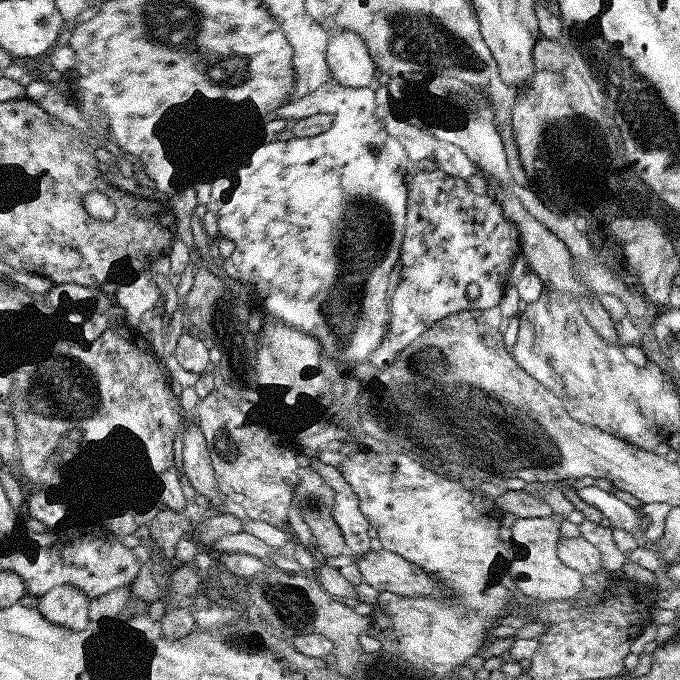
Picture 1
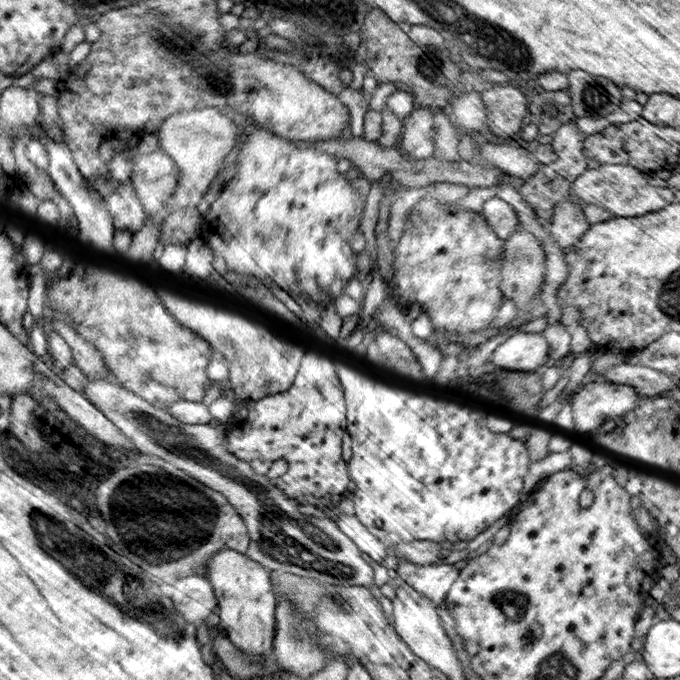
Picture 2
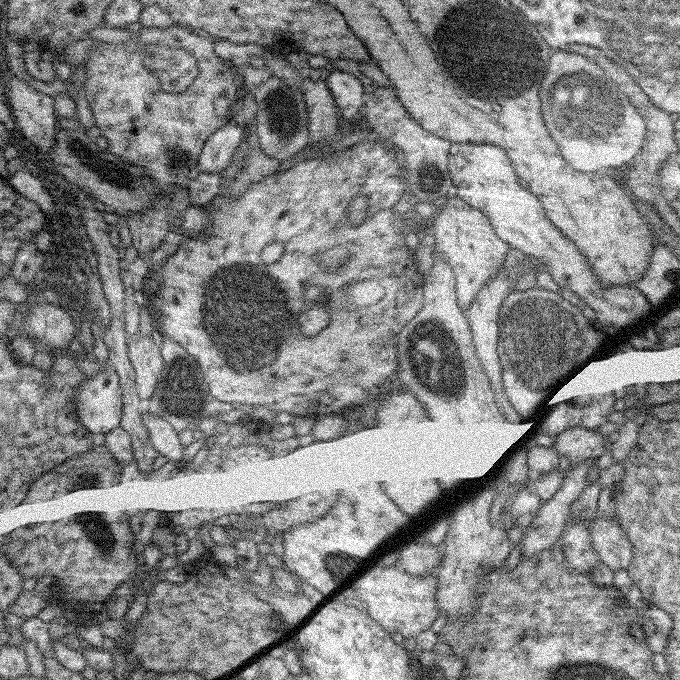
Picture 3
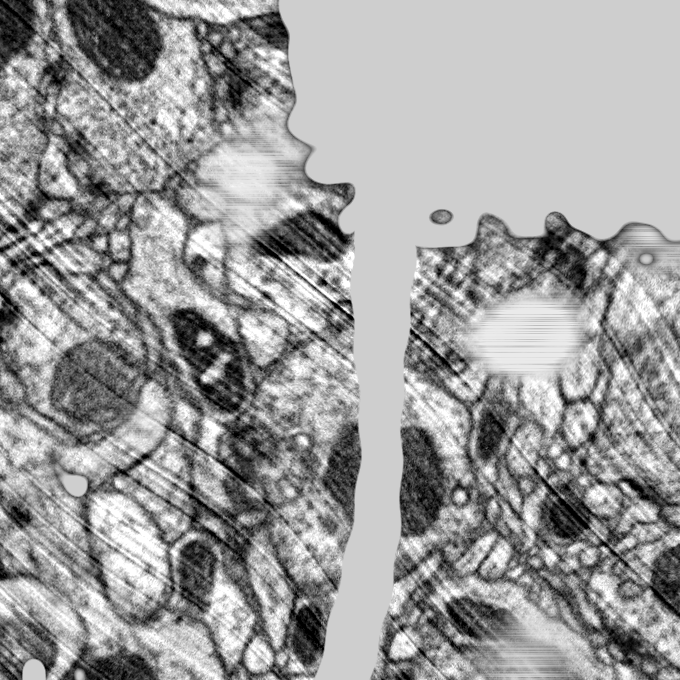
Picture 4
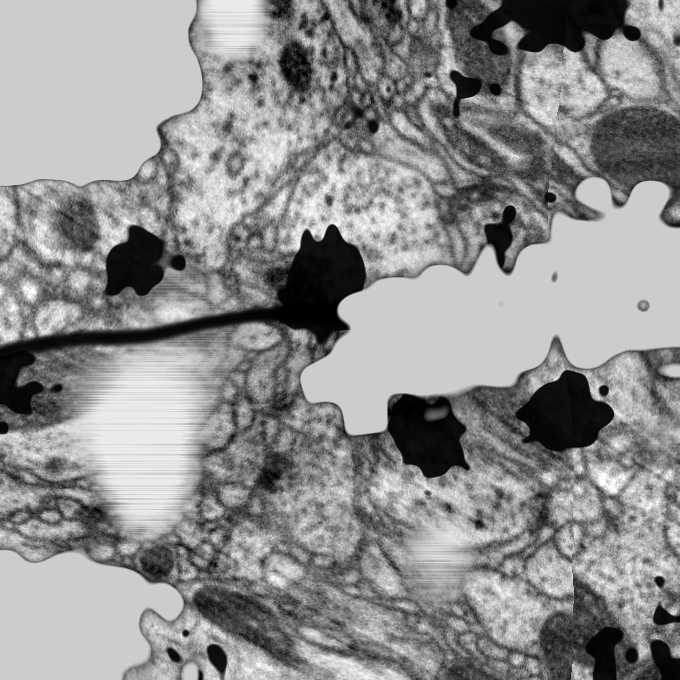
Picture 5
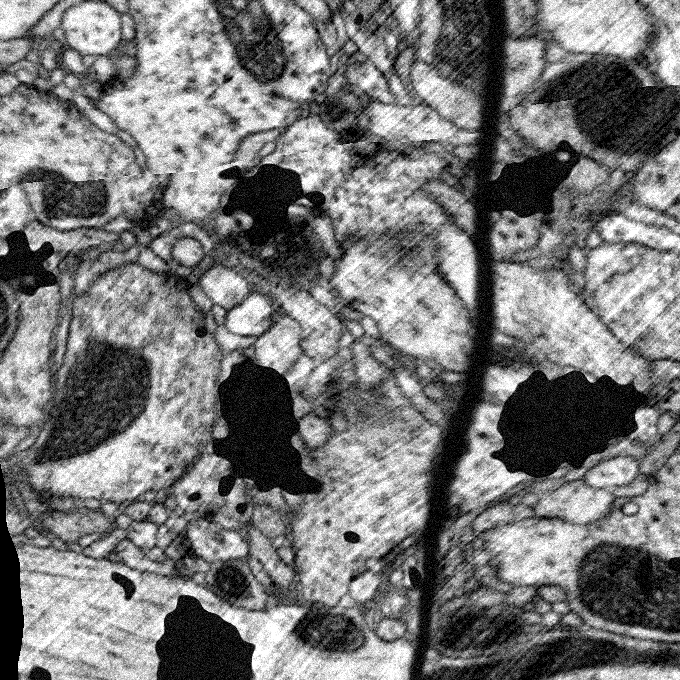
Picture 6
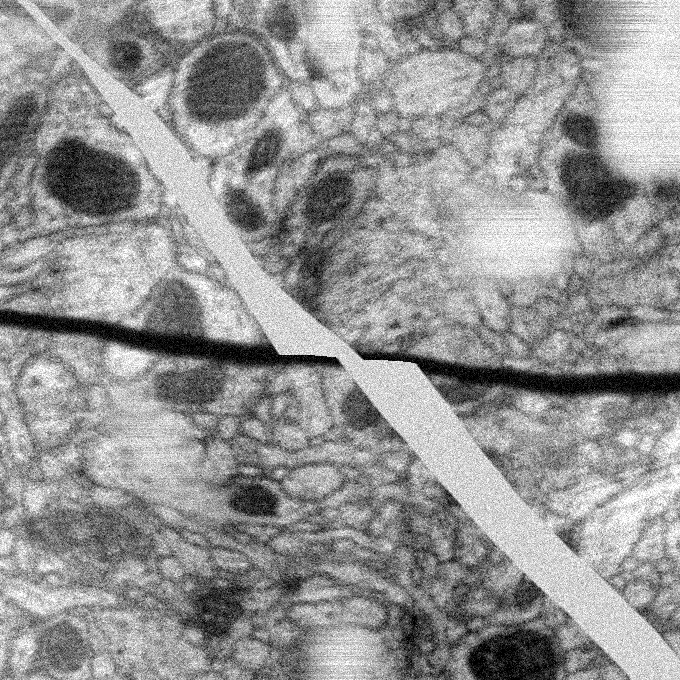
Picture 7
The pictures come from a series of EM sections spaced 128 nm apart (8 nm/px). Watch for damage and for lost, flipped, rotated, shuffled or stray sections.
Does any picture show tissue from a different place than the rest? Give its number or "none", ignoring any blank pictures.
7

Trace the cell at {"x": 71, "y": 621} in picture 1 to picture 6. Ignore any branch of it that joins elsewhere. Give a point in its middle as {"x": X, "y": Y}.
{"x": 133, "y": 557}

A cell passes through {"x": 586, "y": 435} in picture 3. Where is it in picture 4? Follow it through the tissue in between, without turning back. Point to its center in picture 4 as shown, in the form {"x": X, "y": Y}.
{"x": 69, "y": 257}

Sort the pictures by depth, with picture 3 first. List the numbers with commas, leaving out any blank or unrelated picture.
3, 4, 6, 5, 2, 1

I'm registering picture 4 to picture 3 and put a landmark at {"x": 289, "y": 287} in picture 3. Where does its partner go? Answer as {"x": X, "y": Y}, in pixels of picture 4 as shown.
{"x": 324, "y": 486}

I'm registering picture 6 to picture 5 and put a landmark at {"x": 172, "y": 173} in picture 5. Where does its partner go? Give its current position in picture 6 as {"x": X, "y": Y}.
{"x": 140, "y": 152}

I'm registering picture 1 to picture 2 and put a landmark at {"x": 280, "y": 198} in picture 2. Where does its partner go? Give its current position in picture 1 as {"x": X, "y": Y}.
{"x": 430, "y": 518}

